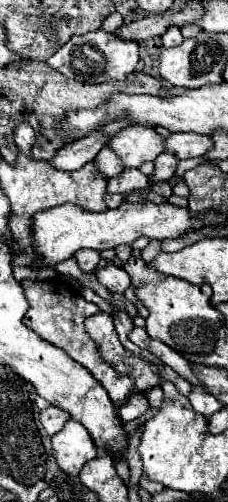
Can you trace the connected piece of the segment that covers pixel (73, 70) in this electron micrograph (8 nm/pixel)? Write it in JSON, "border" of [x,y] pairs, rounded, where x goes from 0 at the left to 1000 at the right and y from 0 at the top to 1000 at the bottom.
{"border":[[[395,62],[368,70],[325,70],[289,90],[272,90],[219,118],[211,129],[263,141],[298,157],[360,165],[465,165],[465,161],[553,161],[553,153],[605,129],[605,86],[535,82],[500,66]]]}

